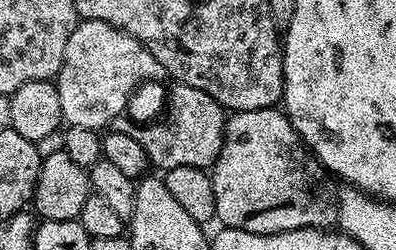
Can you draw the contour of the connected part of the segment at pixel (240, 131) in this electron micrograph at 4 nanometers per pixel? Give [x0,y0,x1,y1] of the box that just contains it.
[210,108,340,234]

